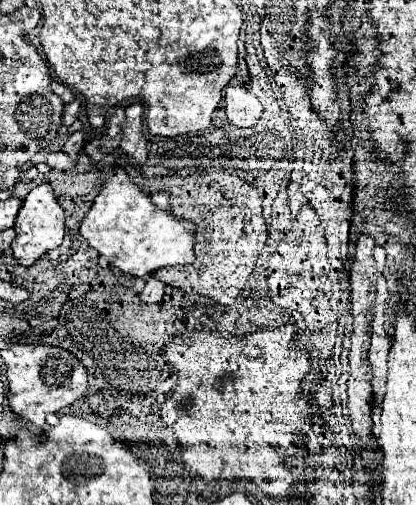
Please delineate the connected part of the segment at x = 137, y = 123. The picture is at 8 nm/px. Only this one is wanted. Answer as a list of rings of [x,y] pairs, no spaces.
[[[133,103],[125,109],[125,125],[121,135],[121,149],[131,155],[135,161],[147,161],[147,137],[145,137],[145,123],[143,123],[143,105]]]

